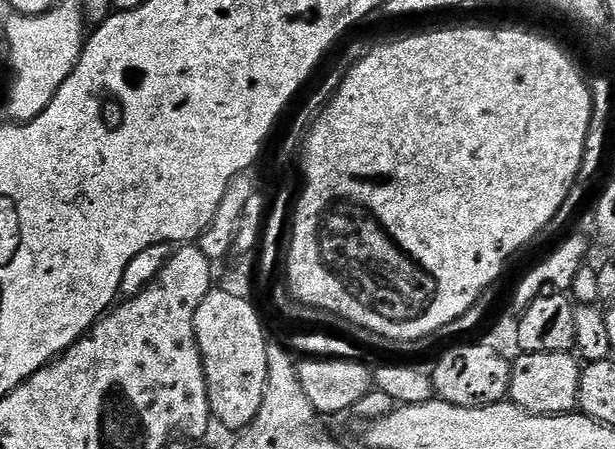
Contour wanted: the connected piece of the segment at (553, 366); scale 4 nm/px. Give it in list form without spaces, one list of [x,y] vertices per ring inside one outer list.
[[[526,351],[518,356],[511,363],[508,402],[532,415],[568,415],[578,410],[583,367],[576,354]]]

